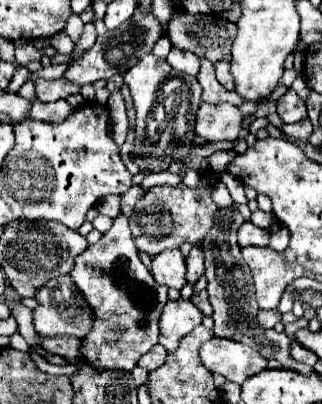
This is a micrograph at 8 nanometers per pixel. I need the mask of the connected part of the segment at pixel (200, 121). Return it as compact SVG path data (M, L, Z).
M201 103L197 111L195 135L199 135L205 141L235 141L241 123L243 123L243 113L235 105Z

